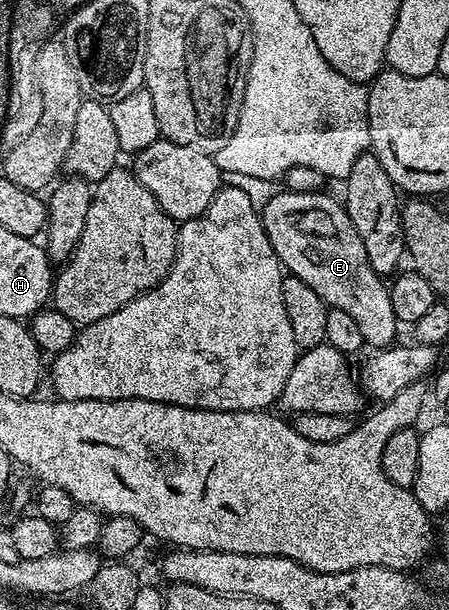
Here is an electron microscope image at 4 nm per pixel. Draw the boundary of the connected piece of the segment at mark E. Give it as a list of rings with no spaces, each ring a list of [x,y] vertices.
[[[280,190],[280,195],[275,195],[267,204],[262,204],[261,218],[263,228],[269,237],[269,241],[273,245],[273,249],[277,253],[279,262],[283,264],[287,275],[296,275],[301,281],[305,281],[305,285],[309,285],[309,289],[313,289],[313,293],[317,293],[317,297],[321,297],[328,308],[336,307],[337,309],[345,309],[345,313],[349,313],[349,317],[353,317],[353,321],[357,321],[357,325],[361,325],[361,333],[363,334],[363,342],[368,348],[382,349],[388,345],[394,344],[395,330],[401,327],[398,319],[393,313],[393,301],[391,300],[391,292],[388,284],[379,276],[379,274],[369,265],[369,257],[365,253],[365,245],[361,241],[361,237],[357,237],[357,229],[353,229],[353,221],[349,221],[349,213],[346,206],[342,202],[339,203],[333,196],[327,195],[323,191],[314,191],[313,193],[297,193],[296,191]]]

